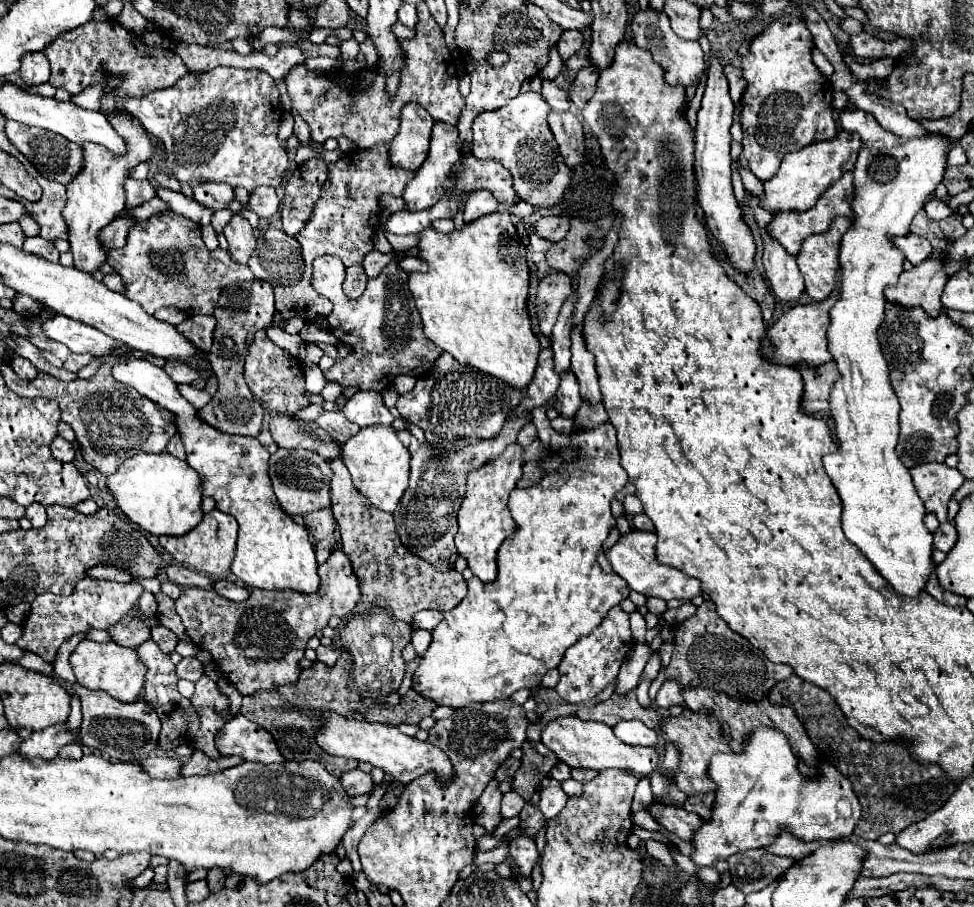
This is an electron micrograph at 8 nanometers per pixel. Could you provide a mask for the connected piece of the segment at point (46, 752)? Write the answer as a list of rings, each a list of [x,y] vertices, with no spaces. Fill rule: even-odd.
[[[48,727],[44,731],[34,731],[26,741],[22,741],[16,753],[26,759],[34,759],[34,757],[52,759],[52,757],[58,757],[58,751],[66,743],[74,741],[76,737],[78,735],[70,735],[66,727]]]

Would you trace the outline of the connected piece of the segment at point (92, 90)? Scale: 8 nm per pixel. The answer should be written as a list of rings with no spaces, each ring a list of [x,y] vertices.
[[[112,77],[108,83],[94,83],[88,89],[84,89],[80,95],[72,97],[72,103],[82,109],[100,109],[100,97],[104,91],[114,89],[120,83],[120,77]]]

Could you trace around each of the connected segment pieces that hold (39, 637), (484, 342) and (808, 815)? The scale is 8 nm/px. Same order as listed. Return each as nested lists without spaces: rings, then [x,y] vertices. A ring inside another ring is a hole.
[[[84,579],[76,585],[74,593],[68,597],[42,593],[34,599],[30,615],[24,621],[24,635],[16,645],[36,655],[44,655],[44,661],[52,663],[58,647],[72,635],[84,633],[88,629],[106,629],[116,625],[122,617],[138,613],[138,599],[142,591],[144,591],[142,585],[136,581],[116,583],[106,579]]]
[[[496,211],[492,215],[484,215],[450,235],[436,233],[434,229],[422,231],[420,257],[430,269],[428,273],[410,273],[408,287],[420,311],[426,337],[440,349],[448,351],[458,363],[480,369],[514,389],[526,389],[536,371],[540,341],[532,331],[528,315],[530,267],[526,259],[526,245],[518,237],[510,213]]]
[[[758,727],[754,731],[752,741],[746,743],[744,753],[718,753],[712,757],[708,767],[708,777],[718,785],[716,801],[712,807],[712,819],[706,821],[694,835],[694,855],[690,857],[698,867],[710,867],[718,859],[728,859],[736,851],[746,849],[764,849],[774,843],[780,829],[790,829],[796,837],[804,841],[814,839],[836,839],[852,835],[856,823],[860,821],[862,807],[858,797],[852,789],[852,784],[844,777],[834,765],[822,761],[818,767],[818,774],[810,779],[804,779],[796,769],[796,757],[790,749],[782,731],[770,727]],[[845,799],[852,803],[852,813],[846,817],[838,811],[838,801]]]

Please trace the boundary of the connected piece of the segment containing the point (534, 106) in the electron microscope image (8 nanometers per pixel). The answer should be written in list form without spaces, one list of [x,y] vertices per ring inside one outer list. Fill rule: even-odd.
[[[526,91],[514,97],[502,109],[480,113],[472,123],[474,127],[472,153],[480,159],[500,161],[512,173],[514,187],[516,193],[520,193],[520,199],[540,207],[552,207],[554,203],[558,203],[566,187],[570,185],[572,177],[572,171],[564,165],[558,149],[554,147],[556,141],[548,127],[548,113],[550,105],[544,99],[544,95]]]

